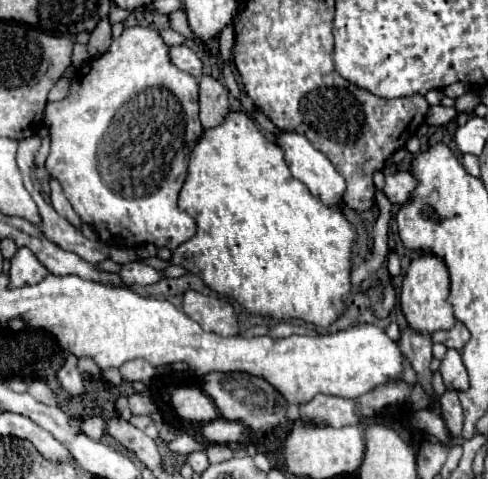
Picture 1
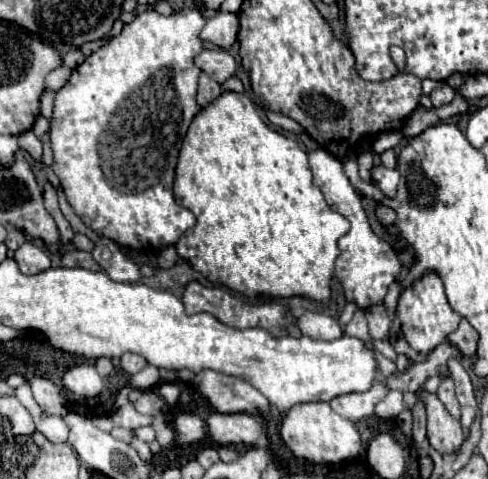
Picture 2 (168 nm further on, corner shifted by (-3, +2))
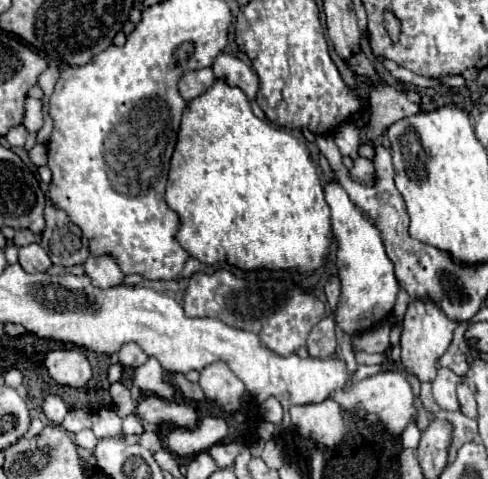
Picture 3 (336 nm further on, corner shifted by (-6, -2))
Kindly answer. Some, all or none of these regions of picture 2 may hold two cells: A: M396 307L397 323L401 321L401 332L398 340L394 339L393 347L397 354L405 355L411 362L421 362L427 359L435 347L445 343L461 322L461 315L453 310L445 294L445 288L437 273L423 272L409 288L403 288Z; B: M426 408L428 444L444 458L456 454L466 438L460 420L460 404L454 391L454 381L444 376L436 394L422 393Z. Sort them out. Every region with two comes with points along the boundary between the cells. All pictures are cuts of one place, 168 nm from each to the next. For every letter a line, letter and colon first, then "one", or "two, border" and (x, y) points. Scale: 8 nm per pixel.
A: two, border (399, 335), (415, 350), (426, 355)
B: two, border (436, 394), (444, 407), (454, 417), (459, 418)

